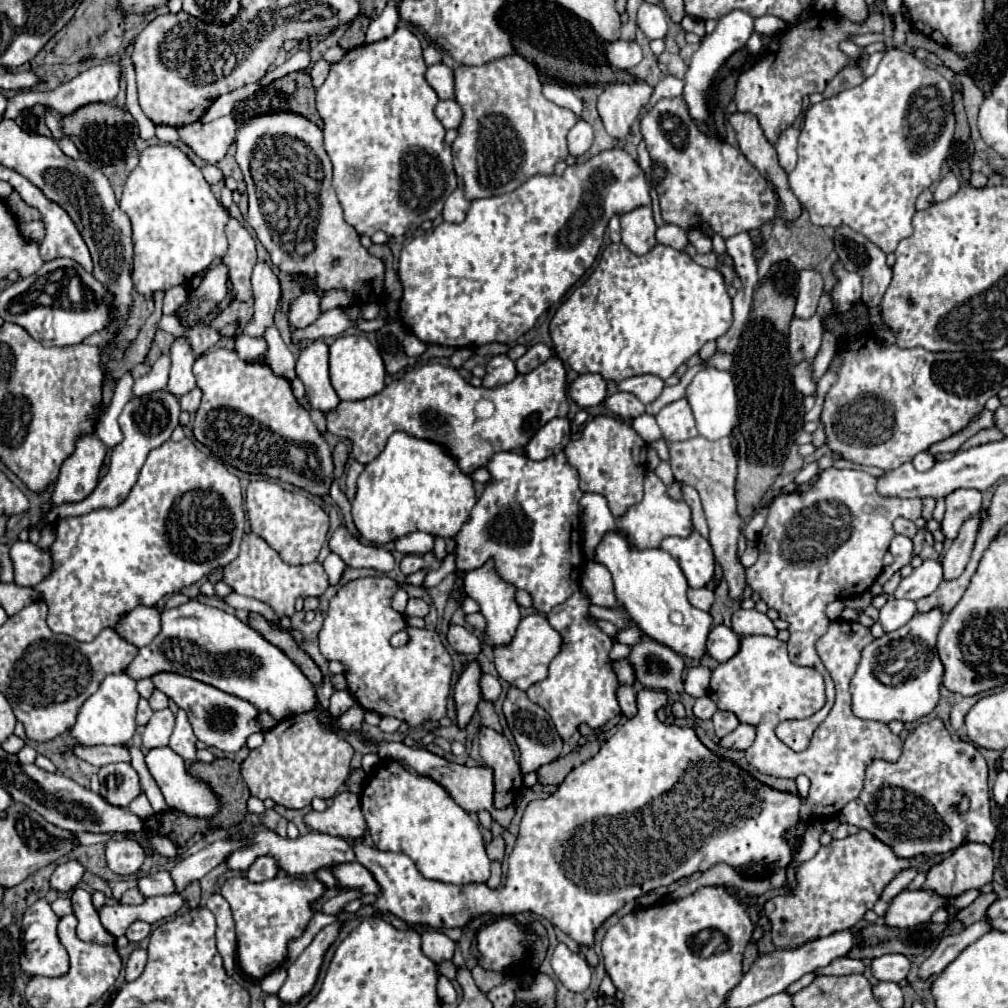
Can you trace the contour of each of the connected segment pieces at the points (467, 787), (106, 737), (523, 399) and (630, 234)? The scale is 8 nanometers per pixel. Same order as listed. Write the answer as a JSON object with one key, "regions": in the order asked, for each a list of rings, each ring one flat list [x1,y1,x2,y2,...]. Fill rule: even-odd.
{"regions":[[[377,742,377,754,381,760,393,760,401,764,413,776,427,776,435,780,467,812,479,812,479,810,493,812,495,810,493,808,493,772,487,766,469,768,469,766,461,766,455,762,447,762,423,748,409,748,403,742]],[[125,672,111,674,99,686,99,690,85,700,77,714,77,722,71,728,71,736,79,746,123,746,135,734,135,712,137,712,139,694,135,690,135,680,131,680]],[[458,348,450,359,453,365,444,366,440,363,432,362,405,372,403,378,387,384,379,394,357,400,357,402,341,402,335,412,327,414,327,432,345,436,351,440,353,446,353,456,361,464,373,462,385,448,389,436,397,430,403,430,409,436,421,438,435,442,441,446,461,468,463,474,471,476,477,468,485,468,495,452,511,452,517,448,525,448,531,436,547,424,551,418,557,416,567,416,569,404,567,404,567,392,565,392,565,368,559,358,549,358,545,364,541,364,537,370,517,376,515,380,495,386,495,388,485,388,483,386,474,387,464,378,459,376,460,360,469,359,474,355,473,349]],[[641,206,621,216,621,242,633,254,647,254,653,246,657,246,655,230,657,226,649,206]]]}

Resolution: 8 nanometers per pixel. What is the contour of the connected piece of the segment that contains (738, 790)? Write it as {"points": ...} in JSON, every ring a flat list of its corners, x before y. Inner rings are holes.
{"points":[[641,688,637,692,637,708,639,714,635,718,625,720,625,724,621,724,617,728,617,732,601,746,601,750,585,764,581,764,579,768,571,770,565,778,563,784,559,784,559,788,545,800,533,800,529,802,523,818,521,818,521,828,519,828,519,836,515,842,513,852,509,854,509,870,507,870,507,880,503,888,489,888,487,884,445,884,445,882,437,882,437,880,427,880,421,876,421,872,417,870,417,866,413,864,413,860,405,854,395,854,395,852,381,852,377,848,369,848,365,846,361,840,353,840,353,848,357,854,357,860,373,874,375,882,379,884,379,896,373,904,365,904,363,908,359,908,355,912,355,918,363,918,363,916,373,916,373,914,381,914,381,912,389,912,397,918,401,918,403,922,407,922,409,926,429,926,433,930,441,930,441,928,463,928,467,922,485,916,485,914,503,914,503,916,517,916,517,914,525,914,525,912,535,912,537,916,547,918,555,928,563,930,567,936,571,936,579,946,593,946,595,940,595,930,617,910,621,910,625,906,625,902,635,900,643,894,647,894,649,890,655,890,659,886,667,886,683,876,691,876,695,872,703,872,707,868,711,868,717,862,725,862,733,868,749,864,749,862,765,862,765,866,769,866,769,870,775,868,787,868,791,858,793,858,793,848,783,840,783,832,789,826,797,824,799,818,799,804,801,798,797,794,787,794,787,792,779,792,779,790,771,790,769,786,757,782,755,778,751,778,747,772,739,770,733,762,717,758,713,752,709,752,697,738,697,734,693,732,693,728,681,728,681,726,669,726,659,722,657,718,657,710,667,704,667,696,663,690,649,690,649,688]]}

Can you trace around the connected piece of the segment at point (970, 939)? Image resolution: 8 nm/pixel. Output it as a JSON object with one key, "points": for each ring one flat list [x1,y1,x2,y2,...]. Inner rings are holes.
{"points":[[979,920,971,926,967,926,963,932,953,934,953,936,943,936,937,944,937,948,933,950,933,954,925,960,925,964,919,968,919,976,927,978,927,976,935,976,941,974,941,970,945,970,945,966,949,962,953,962,953,958,957,958,969,944,973,944,975,940,979,940,983,934,991,932,991,924,989,920]]}

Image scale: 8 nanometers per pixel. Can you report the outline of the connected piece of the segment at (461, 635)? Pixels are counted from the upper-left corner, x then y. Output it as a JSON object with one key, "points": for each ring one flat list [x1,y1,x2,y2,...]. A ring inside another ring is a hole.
{"points":[[451,626,447,640,449,640,449,646,457,654,479,654,481,652,481,640,469,630,465,630,463,626]]}

